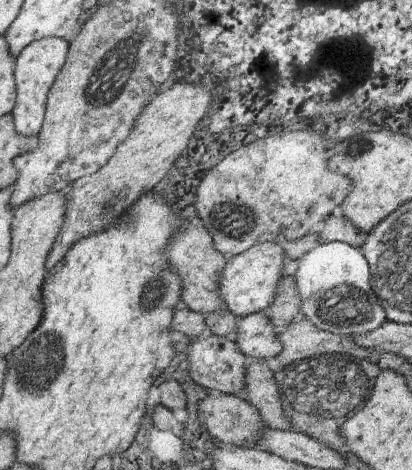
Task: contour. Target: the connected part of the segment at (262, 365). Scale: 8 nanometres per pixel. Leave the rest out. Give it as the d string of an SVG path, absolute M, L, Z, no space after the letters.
M260 359L248 365L242 395L260 412L260 418L268 427L283 431L294 429L290 418L284 414L275 374L270 371L266 361Z

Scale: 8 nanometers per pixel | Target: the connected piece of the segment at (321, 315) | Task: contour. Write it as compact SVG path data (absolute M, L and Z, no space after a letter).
M342 241L322 242L302 258L298 259L298 270L293 275L296 280L300 302L301 317L309 319L318 328L340 335L359 335L370 332L390 320L388 308L380 288L372 288L371 266L362 249Z

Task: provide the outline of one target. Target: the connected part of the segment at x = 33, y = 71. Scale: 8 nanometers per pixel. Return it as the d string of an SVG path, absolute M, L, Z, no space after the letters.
M48 37L31 42L20 52L20 55L15 57L15 82L18 95L11 113L14 116L16 132L24 136L39 134L46 118L48 95L60 68L64 66L66 54L68 54L66 39Z

